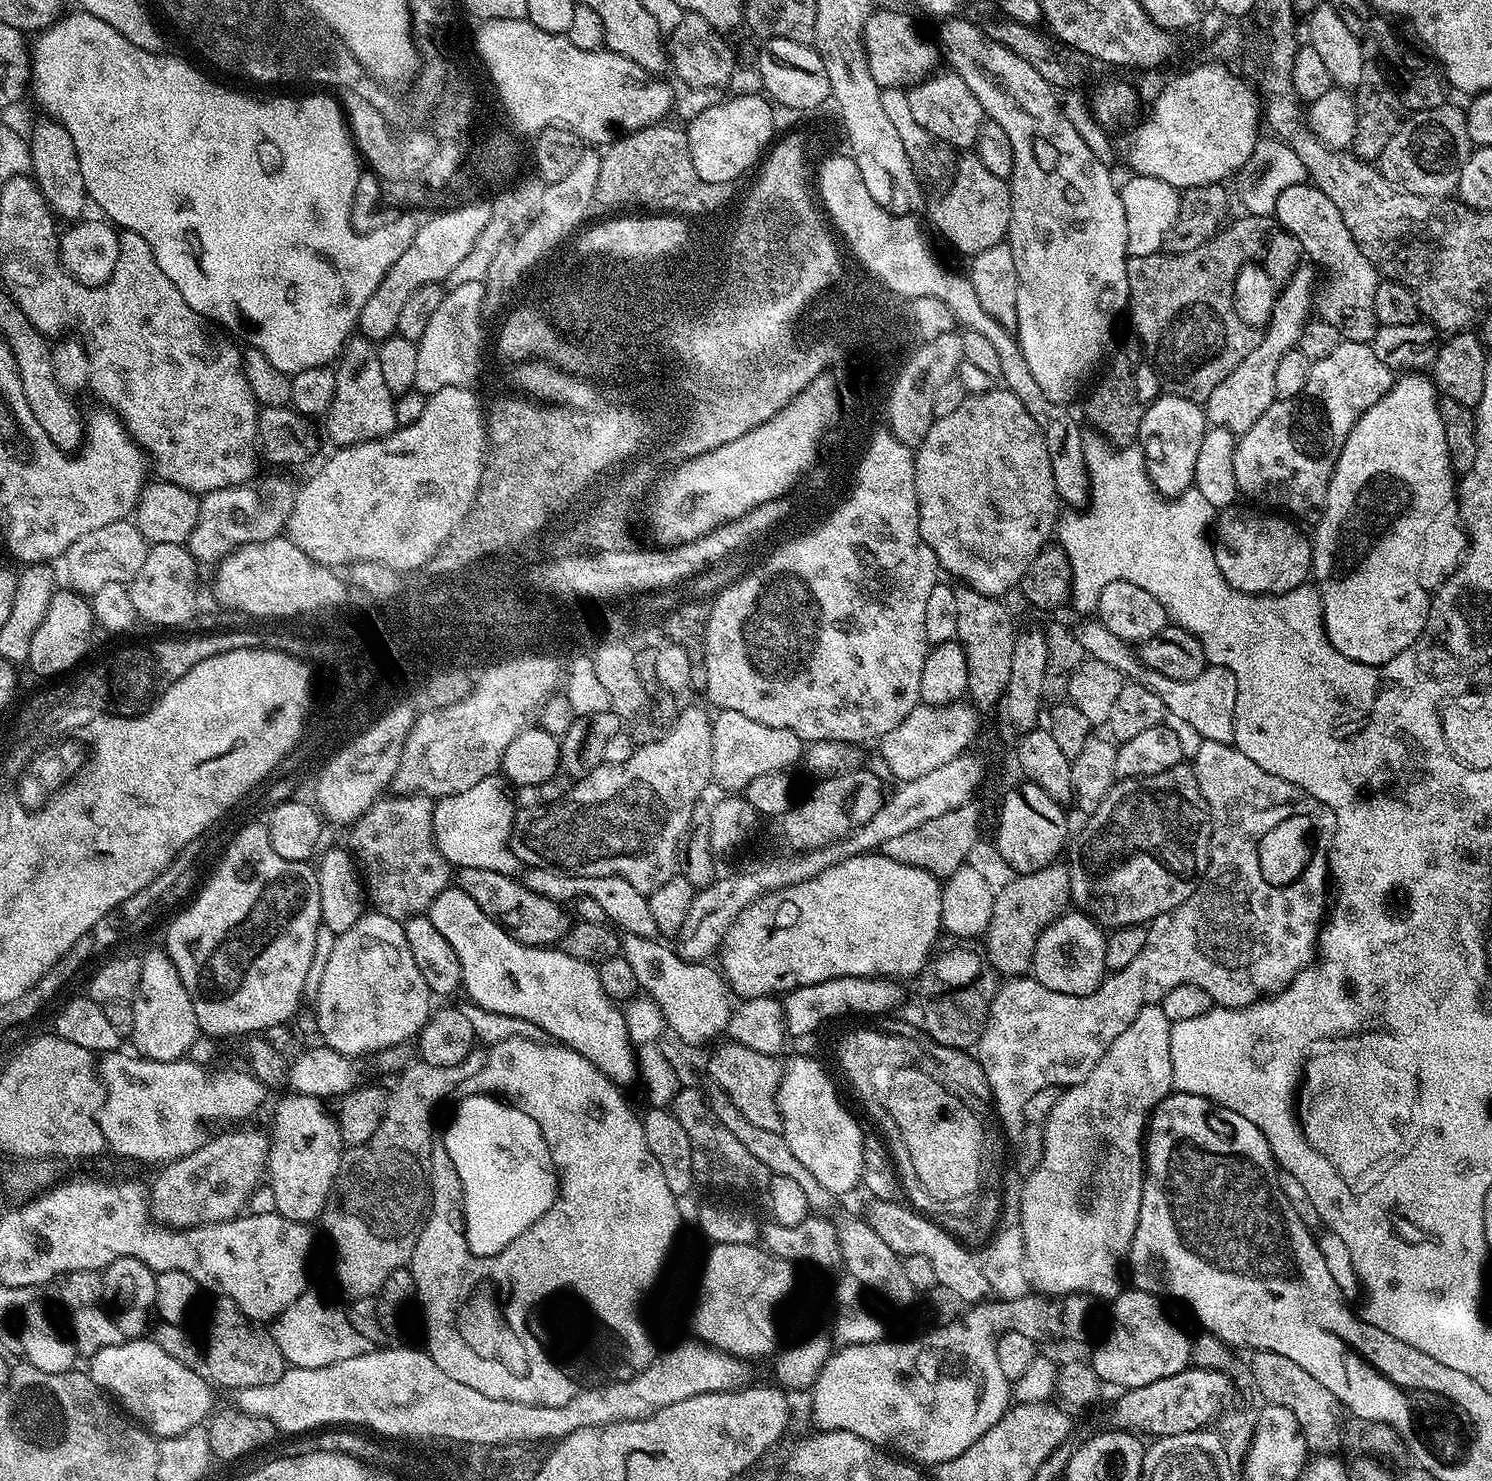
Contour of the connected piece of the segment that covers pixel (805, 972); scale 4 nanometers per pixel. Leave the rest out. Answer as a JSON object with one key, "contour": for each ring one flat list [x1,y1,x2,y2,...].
{"contour":[[883,854,851,856,814,878,768,892,746,906,720,943,718,968,727,987,736,991,741,1001,787,994,793,988,847,976,916,978,933,955,932,943,942,932,941,918,942,884,934,874,894,862,894,858]]}

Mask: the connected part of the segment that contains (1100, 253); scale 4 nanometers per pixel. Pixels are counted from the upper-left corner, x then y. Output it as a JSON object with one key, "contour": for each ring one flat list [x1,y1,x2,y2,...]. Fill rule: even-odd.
{"contour":[[948,18,943,21,944,29,940,32,938,48,942,53,942,60,951,71,955,72,958,78,962,78,971,93,984,111,987,119,998,122,1002,130,1006,130,1006,138,1010,138,1010,150,1012,151,1012,174,1010,177,1010,191,1012,201,1010,210,1010,226,1006,243,1012,250,1014,258,1014,270,1016,271,1016,328,1014,335,1017,343,1020,344,1021,352,1025,355,1026,363,1030,366,1030,371,1034,380,1038,382,1041,389,1048,399,1056,403,1067,405,1068,400,1076,396,1076,387,1084,380,1084,375,1099,362,1104,356,1104,347,1112,340,1112,327,1116,324,1116,315,1123,313,1130,304,1130,277,1126,274,1126,262,1128,261,1128,247,1126,246,1126,210,1122,210,1122,198,1117,181,1112,181,1112,172,1096,157,1096,152,1084,141,1084,136,1072,125,1072,120,1060,109,1060,100,1057,89,1049,85,1045,78,1037,73,1025,62,1023,58,1018,58,1013,50,1008,50,1006,46,1000,45,993,38,988,37,978,26,967,18]]}

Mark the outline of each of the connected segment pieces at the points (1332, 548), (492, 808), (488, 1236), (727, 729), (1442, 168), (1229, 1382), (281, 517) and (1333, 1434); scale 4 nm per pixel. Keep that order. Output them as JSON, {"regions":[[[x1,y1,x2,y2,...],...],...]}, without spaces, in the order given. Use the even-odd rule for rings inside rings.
{"regions":[[[1404,374,1393,383,1392,389,1385,394,1370,410,1366,410,1358,418,1358,422,1350,430,1346,442,1340,451,1340,457,1333,468,1333,474,1329,478,1328,493,1322,515,1316,521,1316,533,1311,533,1312,541,1312,570,1314,587,1320,594,1322,602,1322,616,1324,618,1324,635,1332,643,1334,648,1346,654,1348,658,1359,664,1385,664,1390,662,1402,650,1406,650,1420,635,1428,621,1428,606,1430,592,1416,579,1416,568,1420,568,1420,544,1424,544,1424,528,1428,528,1428,520,1436,516,1436,508,1440,508,1449,500,1449,492,1456,488,1457,473,1452,466,1452,459,1448,453,1448,432,1444,429,1442,414,1440,413,1440,401,1436,391,1436,385,1424,374]],[[471,788,457,796,437,799,432,819,434,838,438,850,453,869,478,866,478,870,498,870,511,876,520,864,519,858,508,849,508,839,512,836,514,808,511,803,492,804,496,800,496,792,492,788,487,788]],[[473,1093,465,1095,464,1100,459,1104,454,1112,454,1116,444,1134,442,1146,447,1150,447,1154,451,1159,452,1165,455,1167,455,1172,459,1176,460,1185,463,1188,463,1205,462,1217,464,1219,464,1236,467,1239,467,1246,475,1256,496,1256,507,1245,522,1234,538,1221,552,1208,552,1204,556,1199,559,1191,559,1177,556,1174,556,1168,553,1166,553,1158,550,1154,549,1147,542,1135,542,1130,538,1127,538,1122,528,1114,524,1114,516,1107,509,1104,507,1101,498,1099,490,1094]],[[720,710,712,720,712,778,728,794,743,793,744,788,758,774,783,772,791,769,791,764,801,763,805,741,785,728,762,726,738,710],[717,715,717,716,716,716]],[[1445,102,1434,110,1412,113,1392,135,1390,142,1386,142,1378,167,1389,182,1405,192,1429,198,1448,198,1455,193,1462,166,1473,150,1465,109]],[[1189,1366,1182,1369,1178,1374,1170,1374,1170,1378,1158,1378,1158,1382,1150,1382,1150,1386,1121,1391,1117,1395,1120,1397,1117,1398,1116,1405,1112,1408,1111,1427,1121,1432,1133,1434,1149,1432,1149,1437,1152,1438,1198,1432,1207,1429,1224,1412,1229,1403,1229,1401,1227,1402,1228,1395,1231,1392,1234,1392,1234,1380,1227,1371]],[[262,476,251,483,206,492,199,497,198,522,186,545,195,561,212,566,242,544,266,542,285,531,296,501,297,485,284,476]],[[1256,1352,1253,1355,1250,1369,1259,1392,1259,1399,1264,1404,1286,1406,1294,1418,1298,1418,1298,1426,1306,1438,1309,1449,1316,1454,1332,1454,1340,1444,1340,1412,1342,1405,1334,1398,1318,1378,1309,1371,1298,1366,1298,1362,1273,1352]]]}

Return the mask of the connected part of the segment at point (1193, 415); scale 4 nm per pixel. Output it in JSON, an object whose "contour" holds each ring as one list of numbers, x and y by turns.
{"contour":[[1161,394,1144,410,1140,423,1139,439,1144,450,1144,470,1161,496,1181,496,1194,485,1194,465,1198,462,1198,450,1206,431,1206,412,1197,401,1184,394]]}

